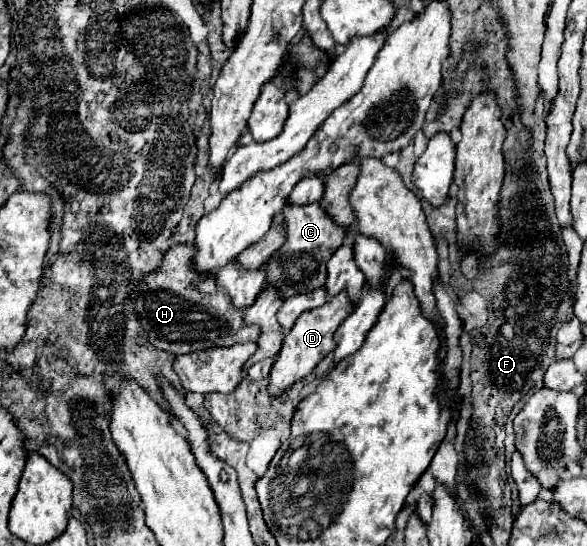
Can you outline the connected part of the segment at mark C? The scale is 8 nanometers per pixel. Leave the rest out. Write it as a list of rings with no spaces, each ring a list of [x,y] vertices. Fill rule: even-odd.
[[[304,177],[302,181],[294,185],[292,193],[288,195],[290,205],[286,205],[282,211],[284,213],[282,231],[286,233],[286,243],[266,263],[266,285],[272,285],[284,301],[294,295],[324,287],[326,263],[334,255],[334,251],[344,243],[346,229],[340,225],[334,225],[330,217],[326,217],[320,205],[314,203],[320,199],[322,199],[322,179]]]

